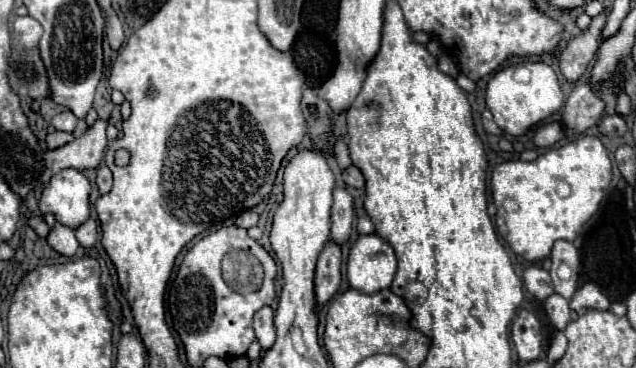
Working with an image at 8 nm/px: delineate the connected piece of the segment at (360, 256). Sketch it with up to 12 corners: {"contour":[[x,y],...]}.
{"contour":[[379,234],[355,240],[347,258],[351,288],[389,288],[397,258]]}

